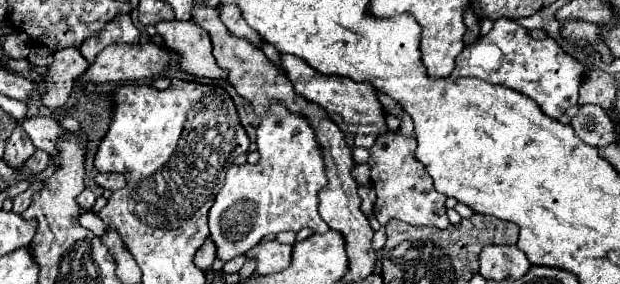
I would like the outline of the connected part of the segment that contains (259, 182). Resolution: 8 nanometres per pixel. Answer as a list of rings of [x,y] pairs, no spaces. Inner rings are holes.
[[[275,103],[271,113],[261,119],[255,143],[261,155],[259,163],[233,165],[209,211],[211,239],[217,247],[217,259],[223,263],[247,253],[267,235],[277,235],[281,231],[297,233],[301,227],[309,227],[315,233],[329,231],[317,213],[317,193],[327,185],[327,177],[311,125]]]

